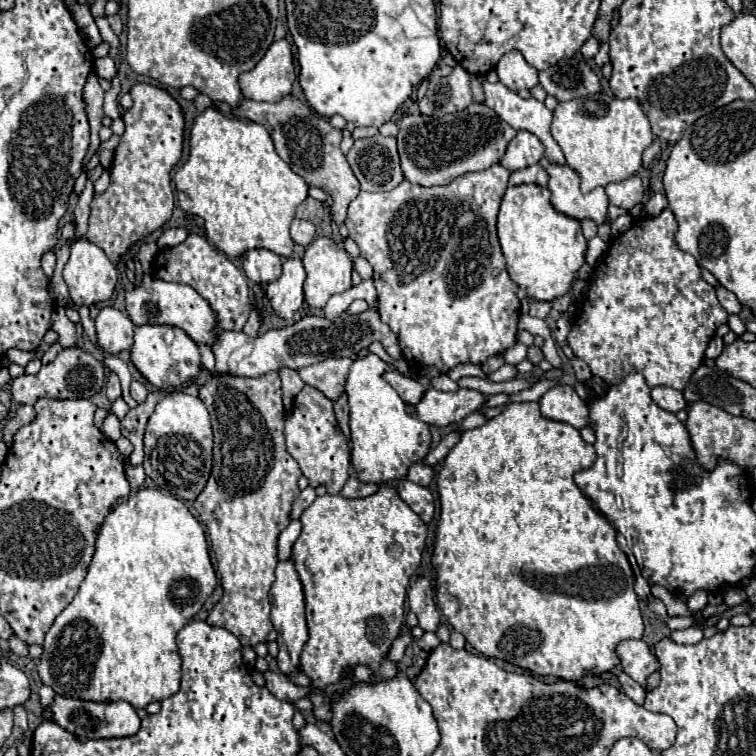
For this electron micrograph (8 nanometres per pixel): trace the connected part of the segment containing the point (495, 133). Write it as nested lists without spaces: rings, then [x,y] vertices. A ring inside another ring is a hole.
[[[472,103],[464,111],[444,115],[442,119],[406,113],[400,121],[398,153],[402,159],[404,177],[410,183],[432,187],[446,185],[460,175],[470,171],[484,171],[498,163],[514,137],[516,131],[498,119],[490,107]]]

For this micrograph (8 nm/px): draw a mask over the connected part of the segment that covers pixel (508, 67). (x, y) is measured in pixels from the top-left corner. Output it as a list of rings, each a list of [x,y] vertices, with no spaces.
[[[520,51],[506,53],[496,65],[496,73],[500,81],[512,91],[532,89],[538,85],[538,71],[532,65],[528,65]]]

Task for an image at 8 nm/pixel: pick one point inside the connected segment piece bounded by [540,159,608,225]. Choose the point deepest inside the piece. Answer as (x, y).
(566, 197)

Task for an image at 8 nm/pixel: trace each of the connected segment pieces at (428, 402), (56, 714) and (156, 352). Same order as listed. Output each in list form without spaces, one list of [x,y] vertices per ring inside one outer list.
[[[428,389],[418,405],[408,405],[408,413],[424,423],[446,427],[460,423],[470,413],[476,413],[484,403],[486,395],[474,389],[458,389],[454,393]]]
[[[54,695],[52,703],[46,707],[52,713],[52,721],[66,731],[72,731],[84,739],[106,739],[106,737],[128,737],[140,729],[140,717],[134,707],[126,701],[82,701],[76,697]]]
[[[142,325],[134,331],[134,345],[130,349],[132,363],[136,369],[156,387],[180,385],[192,379],[200,371],[200,353],[196,343],[178,327],[170,325]]]

